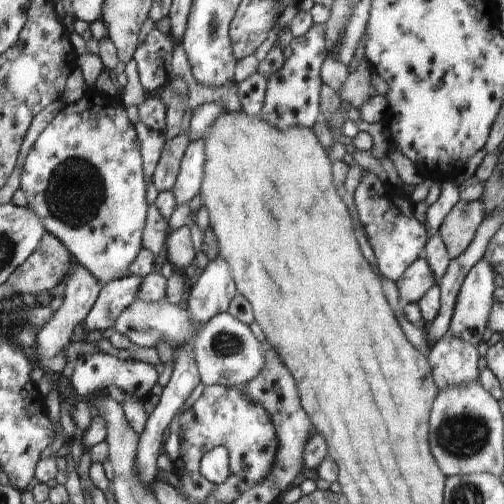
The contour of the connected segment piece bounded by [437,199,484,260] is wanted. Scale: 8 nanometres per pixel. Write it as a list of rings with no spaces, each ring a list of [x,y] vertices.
[[[460,199],[445,216],[437,231],[451,260],[456,259],[466,250],[475,237],[476,228],[483,221],[483,218],[481,200],[466,202]]]

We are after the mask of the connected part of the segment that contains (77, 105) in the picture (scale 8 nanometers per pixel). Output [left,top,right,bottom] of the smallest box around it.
[19,96,146,284]

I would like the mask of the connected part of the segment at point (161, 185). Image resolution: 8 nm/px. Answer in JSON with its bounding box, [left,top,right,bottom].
[152,132,189,192]

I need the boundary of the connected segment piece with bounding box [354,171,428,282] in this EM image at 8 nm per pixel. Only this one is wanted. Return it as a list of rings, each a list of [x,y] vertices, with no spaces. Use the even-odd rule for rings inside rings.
[[[366,171],[356,187],[354,202],[358,220],[364,226],[368,242],[372,247],[378,274],[381,278],[388,278],[394,282],[401,278],[406,268],[424,251],[428,240],[428,228],[414,217],[412,204],[408,202],[408,198],[404,194],[396,196],[396,192],[392,192],[394,185],[390,186],[388,192],[382,181],[383,176],[376,176]]]

